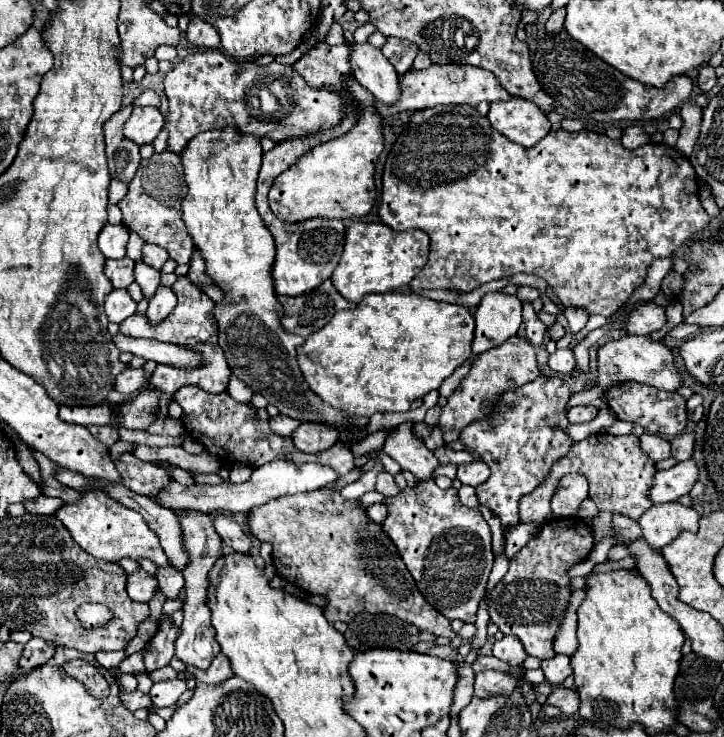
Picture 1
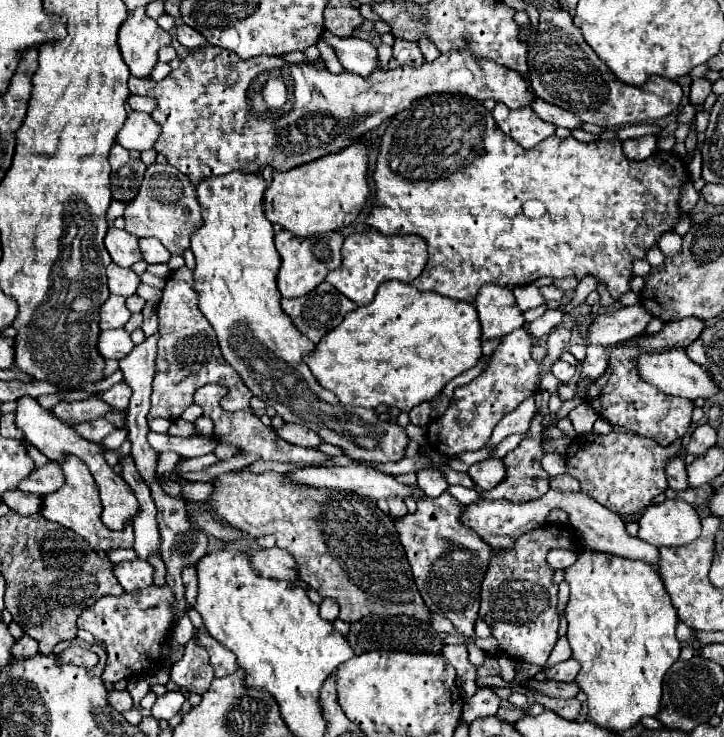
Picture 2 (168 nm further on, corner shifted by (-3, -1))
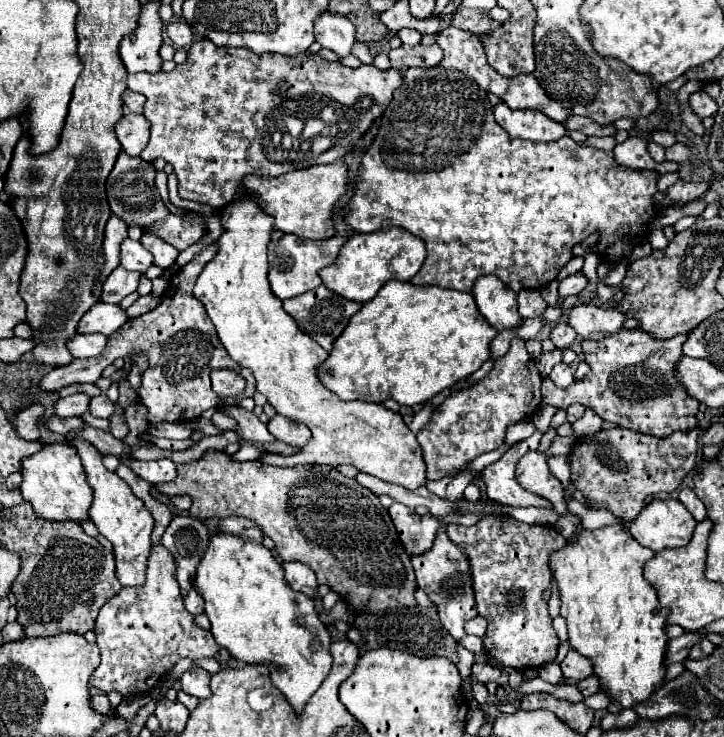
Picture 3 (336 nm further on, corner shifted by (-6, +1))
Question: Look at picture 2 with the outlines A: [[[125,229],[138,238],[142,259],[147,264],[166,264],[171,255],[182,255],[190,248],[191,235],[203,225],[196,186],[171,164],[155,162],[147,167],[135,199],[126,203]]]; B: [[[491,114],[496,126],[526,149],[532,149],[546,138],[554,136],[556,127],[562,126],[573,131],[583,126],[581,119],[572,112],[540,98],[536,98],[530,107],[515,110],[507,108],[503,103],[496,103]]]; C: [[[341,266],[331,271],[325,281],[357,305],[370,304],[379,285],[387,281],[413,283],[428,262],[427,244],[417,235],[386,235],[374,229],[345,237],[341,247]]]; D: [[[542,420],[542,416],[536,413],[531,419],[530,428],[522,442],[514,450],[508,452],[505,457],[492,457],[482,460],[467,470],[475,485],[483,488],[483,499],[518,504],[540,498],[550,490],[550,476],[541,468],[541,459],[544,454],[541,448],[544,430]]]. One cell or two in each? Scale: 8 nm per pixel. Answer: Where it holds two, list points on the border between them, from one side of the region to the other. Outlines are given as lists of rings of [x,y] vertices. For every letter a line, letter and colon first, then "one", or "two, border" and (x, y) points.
A: two, border (138, 239), (152, 236), (171, 254)
B: two, border (529, 107), (545, 121), (549, 121), (556, 126)
C: one
D: two, border (504, 457), (505, 476), (496, 486), (484, 491)

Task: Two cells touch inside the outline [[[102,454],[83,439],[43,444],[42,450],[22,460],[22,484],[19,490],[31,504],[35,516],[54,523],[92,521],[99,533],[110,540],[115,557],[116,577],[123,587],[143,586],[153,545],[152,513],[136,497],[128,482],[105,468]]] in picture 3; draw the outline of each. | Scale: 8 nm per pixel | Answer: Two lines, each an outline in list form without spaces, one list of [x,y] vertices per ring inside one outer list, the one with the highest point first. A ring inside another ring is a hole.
[[[83,439],[65,441],[76,448],[90,487],[93,489],[94,498],[90,505],[89,516],[98,527],[99,533],[108,538],[113,545],[116,577],[123,587],[143,586],[147,578],[148,560],[153,549],[151,533],[155,522],[152,513],[145,508],[143,500],[134,495],[128,482],[105,468],[103,455],[93,444]]]
[[[66,441],[43,444],[42,450],[22,460],[22,484],[19,490],[27,503],[31,504],[35,516],[54,523],[90,522],[90,505],[93,501],[93,489],[86,477],[80,456],[76,448]]]

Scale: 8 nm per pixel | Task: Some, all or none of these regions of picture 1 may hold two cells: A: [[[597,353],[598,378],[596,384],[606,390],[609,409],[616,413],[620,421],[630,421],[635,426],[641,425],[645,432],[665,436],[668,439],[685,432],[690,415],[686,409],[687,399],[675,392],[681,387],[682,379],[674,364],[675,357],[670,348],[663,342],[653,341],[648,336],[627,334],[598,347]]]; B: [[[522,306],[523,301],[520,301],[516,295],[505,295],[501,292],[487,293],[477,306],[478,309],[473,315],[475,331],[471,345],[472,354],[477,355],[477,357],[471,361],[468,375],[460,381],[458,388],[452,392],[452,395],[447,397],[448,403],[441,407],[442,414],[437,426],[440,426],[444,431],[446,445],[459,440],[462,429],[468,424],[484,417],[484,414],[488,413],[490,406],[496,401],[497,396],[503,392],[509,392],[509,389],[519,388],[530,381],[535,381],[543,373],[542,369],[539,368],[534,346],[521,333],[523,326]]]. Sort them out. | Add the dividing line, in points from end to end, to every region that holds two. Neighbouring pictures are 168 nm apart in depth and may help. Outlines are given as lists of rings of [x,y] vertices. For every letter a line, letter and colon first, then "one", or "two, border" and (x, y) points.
A: two, border (606, 390), (614, 384), (634, 380), (662, 390), (674, 392)
B: two, border (520, 333), (513, 334), (497, 346), (488, 348), (477, 356)

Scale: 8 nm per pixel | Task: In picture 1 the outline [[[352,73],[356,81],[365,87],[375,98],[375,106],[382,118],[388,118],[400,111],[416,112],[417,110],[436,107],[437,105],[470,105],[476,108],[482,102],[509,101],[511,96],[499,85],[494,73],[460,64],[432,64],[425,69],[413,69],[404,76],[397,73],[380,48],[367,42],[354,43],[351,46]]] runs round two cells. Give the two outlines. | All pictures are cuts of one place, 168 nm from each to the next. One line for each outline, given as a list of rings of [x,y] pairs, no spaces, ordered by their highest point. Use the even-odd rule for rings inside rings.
[[[367,42],[351,46],[352,73],[379,103],[394,105],[401,98],[400,74],[393,68],[380,48]]]
[[[432,64],[425,69],[413,69],[404,76],[400,76],[401,98],[394,105],[384,105],[375,100],[375,106],[382,118],[388,118],[400,111],[416,112],[417,110],[436,107],[437,105],[470,105],[476,108],[482,102],[509,101],[511,96],[499,85],[494,73],[473,67],[473,65],[460,64]]]

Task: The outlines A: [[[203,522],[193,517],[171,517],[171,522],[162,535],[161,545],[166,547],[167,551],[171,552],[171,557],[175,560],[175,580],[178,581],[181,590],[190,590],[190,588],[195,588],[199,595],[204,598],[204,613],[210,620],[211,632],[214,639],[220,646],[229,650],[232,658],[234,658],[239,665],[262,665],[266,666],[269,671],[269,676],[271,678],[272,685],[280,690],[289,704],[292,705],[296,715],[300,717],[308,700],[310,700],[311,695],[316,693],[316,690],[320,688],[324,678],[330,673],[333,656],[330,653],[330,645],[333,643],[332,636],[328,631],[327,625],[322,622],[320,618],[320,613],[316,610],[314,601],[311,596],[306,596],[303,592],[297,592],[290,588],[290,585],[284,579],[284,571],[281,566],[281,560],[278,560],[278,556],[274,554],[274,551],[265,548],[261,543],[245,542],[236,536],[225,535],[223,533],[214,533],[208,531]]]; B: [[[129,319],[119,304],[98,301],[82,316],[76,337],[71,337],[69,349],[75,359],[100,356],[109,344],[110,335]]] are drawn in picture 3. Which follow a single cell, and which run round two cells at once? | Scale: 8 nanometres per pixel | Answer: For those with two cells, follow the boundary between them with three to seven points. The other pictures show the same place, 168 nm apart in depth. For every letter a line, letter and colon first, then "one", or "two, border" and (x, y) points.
A: two, border (212, 534), (209, 537), (207, 550), (196, 566), (193, 587)
B: two, border (79, 333), (100, 332), (108, 337)

